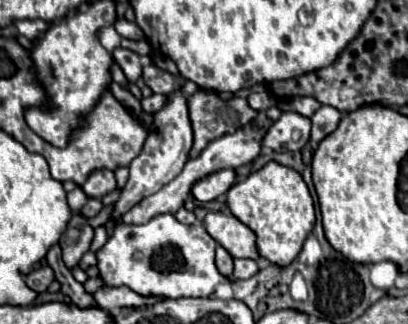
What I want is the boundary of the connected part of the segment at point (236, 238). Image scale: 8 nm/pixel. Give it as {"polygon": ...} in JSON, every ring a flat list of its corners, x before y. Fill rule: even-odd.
{"polygon":[[209,212,205,216,205,228,221,244,233,258,251,258,259,260,257,252,257,236,255,232,241,224,233,214,223,214,223,212]]}

